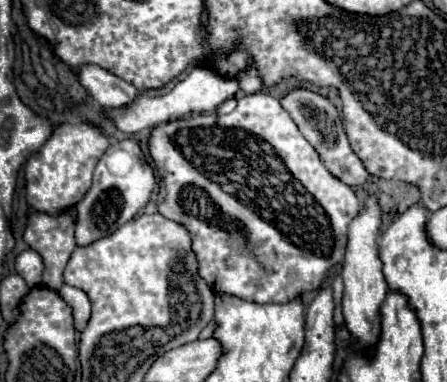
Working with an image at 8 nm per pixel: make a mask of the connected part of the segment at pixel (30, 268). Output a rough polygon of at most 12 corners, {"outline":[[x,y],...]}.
{"outline":[[34,249],[16,257],[28,287],[42,283],[44,261]]}

